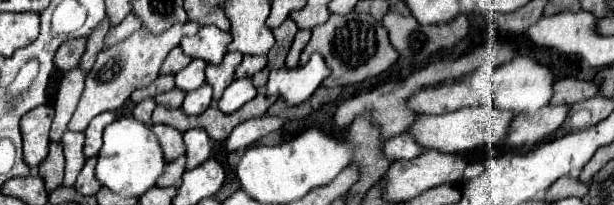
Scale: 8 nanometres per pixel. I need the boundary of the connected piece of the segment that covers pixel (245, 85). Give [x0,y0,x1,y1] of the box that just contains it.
[218,79,258,115]

